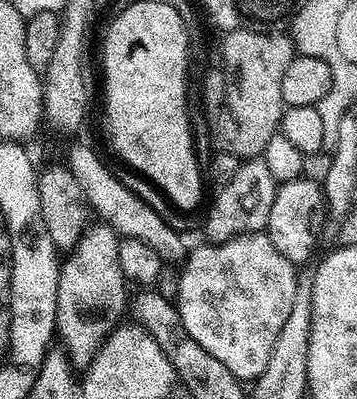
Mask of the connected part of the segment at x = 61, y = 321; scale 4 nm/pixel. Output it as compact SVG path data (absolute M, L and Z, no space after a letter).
M106 225L93 226L86 226L85 232L81 234L81 240L66 254L69 255L66 259L64 256L57 273L57 325L55 335L59 340L60 346L64 347L65 351L68 352L70 363L77 369L84 369L89 366L91 360L97 356L97 351L101 348L101 344L105 342L106 335L122 322L123 316L121 314L125 311L125 287L127 288L127 280L123 277L123 269L119 269L119 236L112 228Z

